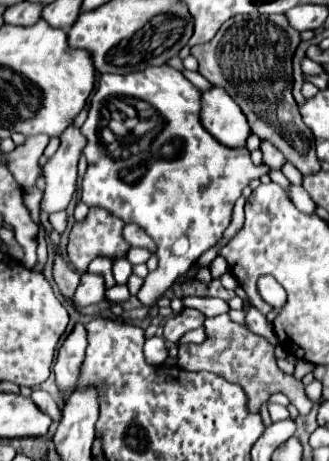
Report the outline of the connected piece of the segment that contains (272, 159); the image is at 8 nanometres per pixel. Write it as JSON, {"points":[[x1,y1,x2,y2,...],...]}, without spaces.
{"points":[[262,141,260,143,260,151,262,151,262,159,264,159,264,165,268,165,268,167,274,167,274,169,280,169,282,167,282,163,286,161,284,159,284,155,274,147,274,145,270,145,270,141]]}

